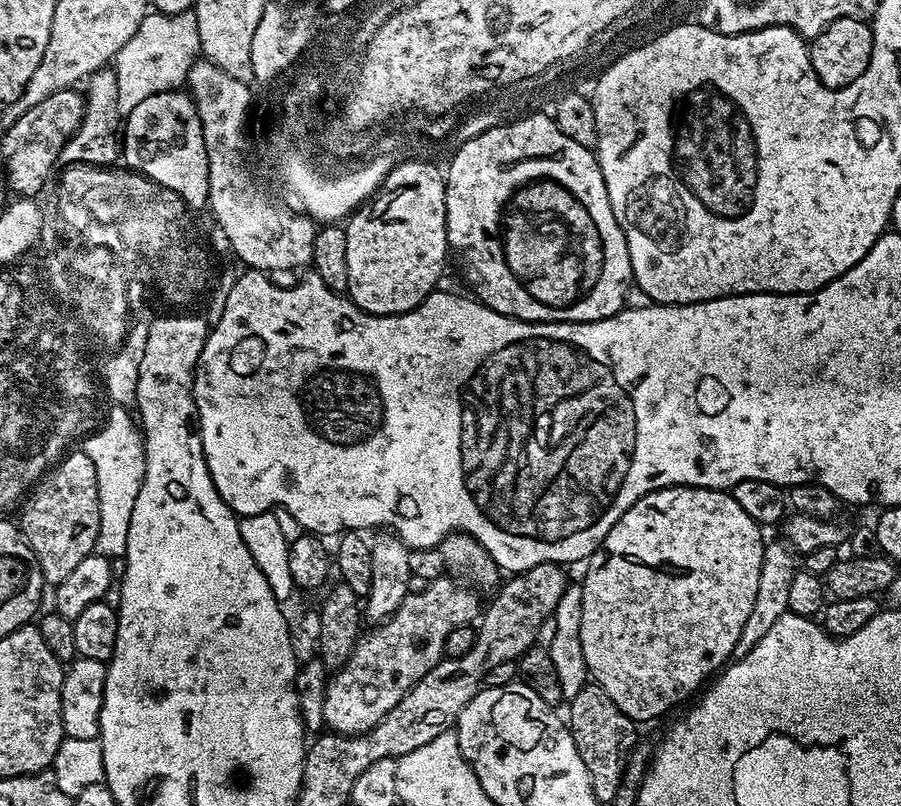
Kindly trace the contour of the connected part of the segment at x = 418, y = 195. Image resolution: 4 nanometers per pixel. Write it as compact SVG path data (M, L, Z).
M407 160L390 170L375 192L374 199L363 203L346 220L346 270L349 272L346 292L352 303L363 312L375 316L401 316L417 308L439 285L436 283L444 272L444 259L450 255L444 193L446 180L441 169L439 172L425 160Z

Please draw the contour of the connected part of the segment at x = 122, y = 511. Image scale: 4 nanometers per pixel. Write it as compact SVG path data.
M127 407L107 409L104 425L83 441L82 451L94 462L98 474L98 538L95 555L123 557L126 538L130 534L130 514L134 514L134 498L144 481L144 437Z

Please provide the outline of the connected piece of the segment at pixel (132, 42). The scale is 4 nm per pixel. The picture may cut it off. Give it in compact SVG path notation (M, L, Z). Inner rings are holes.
M192 10L179 12L176 16L166 16L162 12L149 11L134 36L118 50L114 61L114 71L118 78L118 110L127 114L159 92L179 89L188 77L190 66L201 51L198 22Z

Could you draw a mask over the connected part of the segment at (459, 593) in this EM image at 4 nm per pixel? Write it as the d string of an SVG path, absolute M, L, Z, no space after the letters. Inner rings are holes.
M443 575L437 580L433 579L421 592L408 595L389 620L368 630L372 632L365 631L357 639L347 662L331 673L324 695L324 722L335 735L361 736L363 732L378 726L378 722L382 722L382 718L386 718L386 714L390 714L390 710L402 702L405 694L445 659L444 647L446 638L450 638L450 630L463 624L472 624L481 615L480 596L467 583L451 575Z

